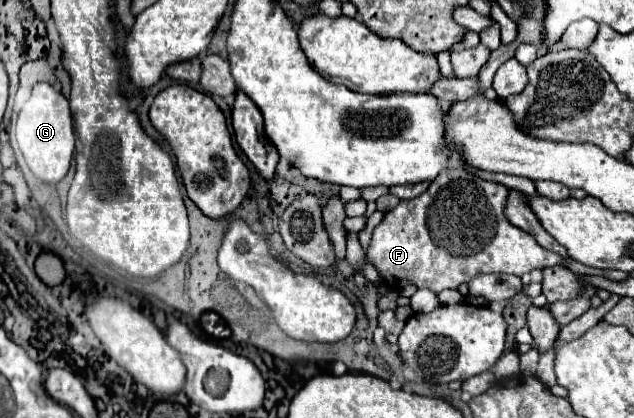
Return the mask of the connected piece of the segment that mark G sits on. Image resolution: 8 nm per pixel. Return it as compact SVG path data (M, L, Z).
M37 83L33 87L31 99L19 111L17 143L19 149L23 151L29 169L39 179L47 183L55 183L65 177L75 149L75 135L73 135L73 119L71 119L69 103L61 91L53 89L49 83Z

